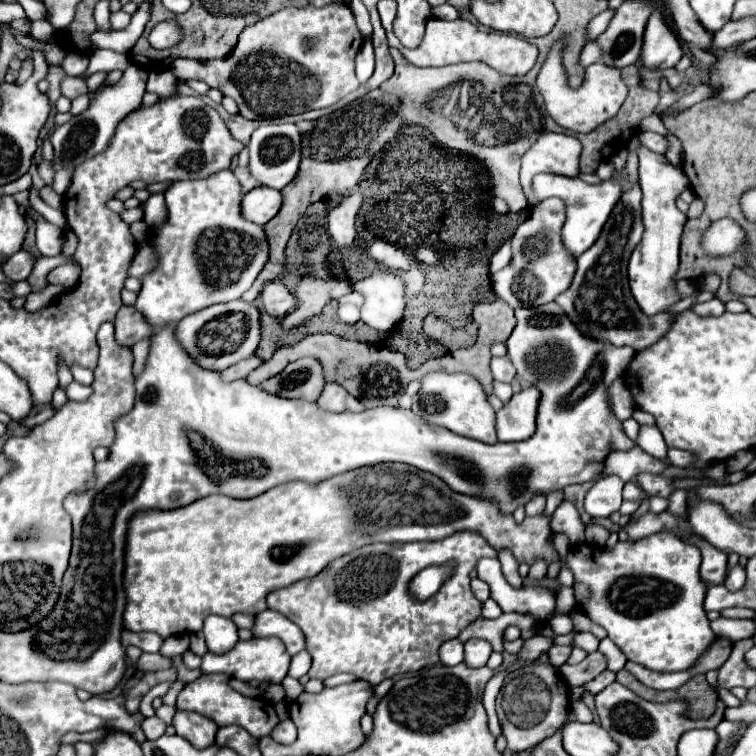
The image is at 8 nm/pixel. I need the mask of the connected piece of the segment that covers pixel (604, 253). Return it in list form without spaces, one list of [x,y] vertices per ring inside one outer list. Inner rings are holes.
[[[639,182],[631,184],[615,204],[609,220],[603,226],[597,242],[577,258],[577,270],[571,286],[561,292],[555,302],[565,310],[569,320],[579,328],[581,334],[593,340],[603,340],[615,346],[631,346],[635,350],[647,348],[657,342],[663,332],[669,328],[673,314],[647,316],[635,302],[629,280],[627,280],[627,262],[633,248],[643,236],[643,216],[641,216],[641,188]],[[657,318],[657,326],[655,326]]]

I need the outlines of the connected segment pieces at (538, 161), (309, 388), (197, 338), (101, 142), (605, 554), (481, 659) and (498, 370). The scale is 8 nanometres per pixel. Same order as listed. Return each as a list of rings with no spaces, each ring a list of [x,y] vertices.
[[[543,132],[523,156],[523,164],[521,164],[523,186],[539,172],[577,176],[579,154],[581,154],[581,144],[577,138],[567,134]]]
[[[301,358],[297,362],[291,362],[283,372],[259,384],[259,388],[263,388],[265,392],[307,402],[315,402],[323,386],[323,368],[313,358]]]
[[[233,300],[229,304],[217,304],[213,308],[205,308],[205,312],[195,312],[193,316],[185,316],[185,320],[177,322],[175,338],[181,348],[205,370],[221,372],[239,360],[253,356],[259,344],[259,312],[253,304],[245,304],[243,300]]]
[[[129,66],[117,84],[101,84],[95,92],[91,92],[89,108],[77,116],[73,116],[69,122],[65,122],[51,134],[51,144],[55,150],[53,170],[57,172],[61,168],[77,168],[87,158],[97,156],[101,150],[105,150],[109,146],[119,122],[133,108],[137,108],[141,104],[143,94],[145,94],[145,82],[147,82],[145,68]]]
[[[661,530],[635,542],[617,542],[613,548],[579,544],[579,550],[567,552],[565,562],[575,576],[575,582],[589,588],[589,598],[579,604],[581,612],[591,622],[607,630],[607,636],[625,652],[627,660],[657,672],[687,672],[713,644],[715,634],[709,628],[709,620],[703,610],[707,586],[699,578],[701,552],[695,546],[685,544],[673,532]]]
[[[471,638],[465,642],[465,664],[469,668],[481,668],[487,664],[491,654],[491,644],[479,638]]]
[[[509,356],[491,358],[491,372],[493,372],[493,378],[501,380],[501,382],[511,382],[515,376],[515,368],[509,362]]]

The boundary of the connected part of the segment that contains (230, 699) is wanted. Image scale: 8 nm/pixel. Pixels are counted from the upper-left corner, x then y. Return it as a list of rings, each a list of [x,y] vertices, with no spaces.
[[[201,676],[195,682],[189,682],[177,696],[177,710],[189,710],[197,712],[201,716],[209,716],[217,726],[241,726],[245,728],[253,738],[263,738],[269,736],[273,730],[274,708],[263,698],[247,698],[233,690],[227,684],[227,676]]]

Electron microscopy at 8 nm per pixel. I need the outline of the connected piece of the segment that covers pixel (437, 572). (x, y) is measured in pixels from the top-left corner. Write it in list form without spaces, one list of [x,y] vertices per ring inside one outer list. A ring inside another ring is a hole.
[[[431,566],[421,570],[411,582],[409,582],[409,594],[415,600],[427,600],[429,596],[433,596],[439,586],[443,584],[443,580],[451,574],[451,566]]]

